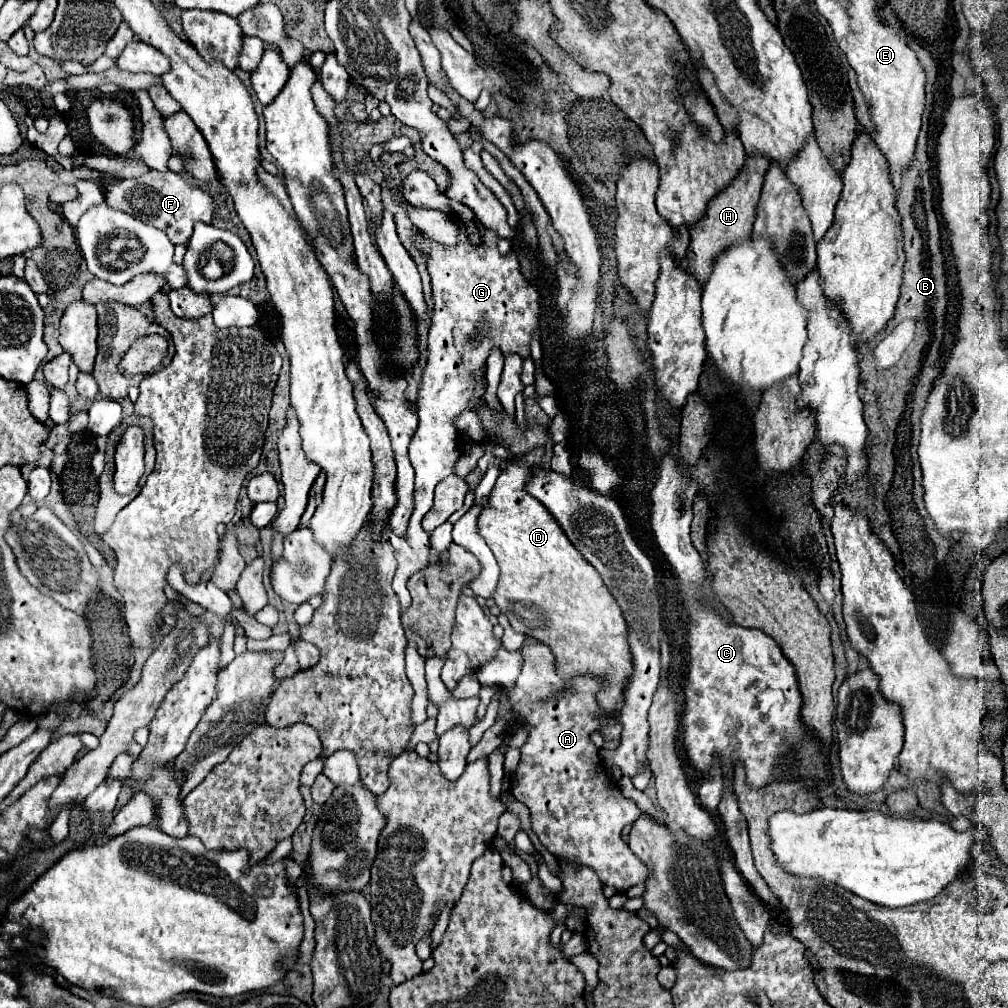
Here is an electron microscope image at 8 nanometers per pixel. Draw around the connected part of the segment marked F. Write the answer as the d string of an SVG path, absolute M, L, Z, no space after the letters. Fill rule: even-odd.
M150 170L148 174L136 180L116 180L106 190L106 202L116 210L132 214L138 220L164 230L172 244L186 244L192 236L192 226L196 222L212 224L212 220L218 214L218 204L210 190L194 186L192 182L184 180L180 174L174 174L170 170L168 172Z

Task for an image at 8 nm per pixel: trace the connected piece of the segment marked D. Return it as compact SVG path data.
M544 448L532 450L522 460L512 460L506 464L502 474L496 480L494 490L488 496L488 504L482 508L478 516L478 532L484 536L486 544L492 548L498 566L500 566L500 582L494 594L494 602L502 614L508 616L512 628L516 632L524 632L542 644L546 644L556 656L556 672L564 680L572 680L576 676L596 676L604 682L604 686L596 692L598 706L612 716L624 704L624 688L632 676L632 654L628 644L628 626L612 592L602 582L600 574L576 552L574 544L566 538L564 530L550 516L550 512L528 492L524 492L524 484L530 478L532 466L536 466L544 456Z

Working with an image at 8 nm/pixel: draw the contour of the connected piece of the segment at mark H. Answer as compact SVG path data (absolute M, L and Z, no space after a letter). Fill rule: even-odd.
M758 152L748 154L744 160L744 166L736 174L736 178L710 200L704 216L696 224L692 224L692 228L690 228L692 242L688 246L686 260L688 260L688 268L700 280L700 284L704 284L708 280L708 272L712 270L712 260L722 250L726 250L732 242L742 240L750 234L752 224L754 224L756 204L760 198L760 190L762 190L762 182L764 182L764 174L766 174L768 166L770 166L770 160L766 156L762 156Z

